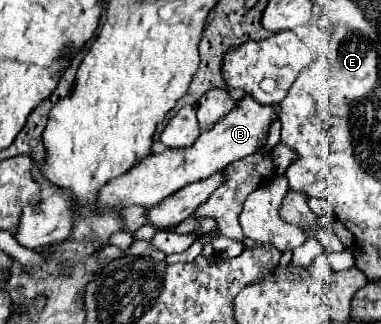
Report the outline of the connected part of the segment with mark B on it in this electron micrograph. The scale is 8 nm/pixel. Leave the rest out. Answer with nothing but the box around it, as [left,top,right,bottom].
[98,95,278,209]

